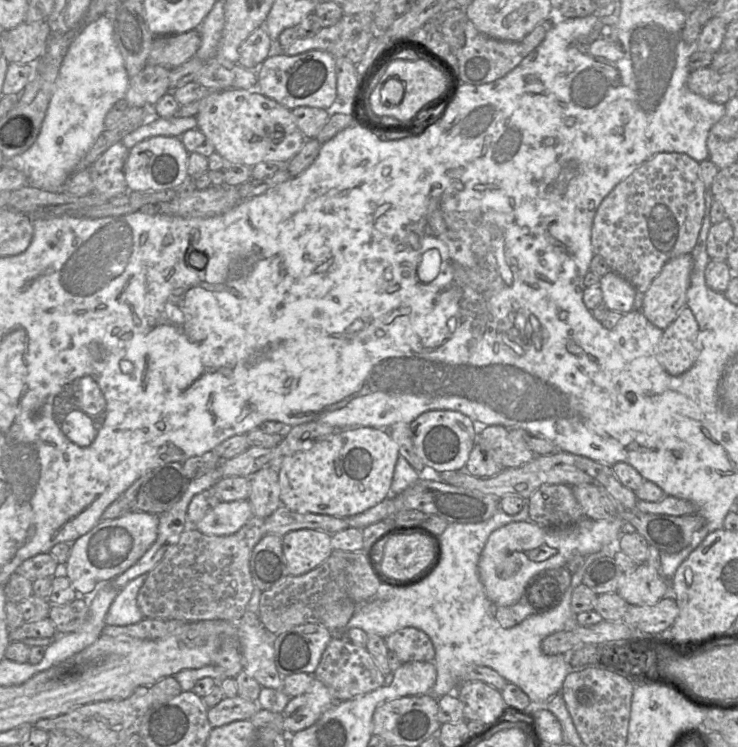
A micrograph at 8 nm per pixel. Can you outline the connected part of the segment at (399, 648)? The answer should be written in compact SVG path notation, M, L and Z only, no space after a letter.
M401 628L385 637L389 651L394 652L402 663L433 662L435 649L430 637L417 628Z

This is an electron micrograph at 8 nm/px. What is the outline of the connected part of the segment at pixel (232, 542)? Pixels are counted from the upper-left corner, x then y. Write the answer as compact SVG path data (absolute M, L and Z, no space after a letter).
M280 506L270 516L251 518L239 531L228 536L206 535L188 527L178 542L171 546L161 561L147 573L146 580L137 595L137 605L144 618L177 619L195 622L201 620L226 620L237 623L247 611L247 604L255 589L250 573L250 555L256 544L266 535L283 536L300 529L320 530L331 535L349 528L348 518L312 513L298 513Z

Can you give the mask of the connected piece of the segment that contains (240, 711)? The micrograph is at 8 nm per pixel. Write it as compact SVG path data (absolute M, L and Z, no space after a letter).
M236 695L225 697L214 707L208 709L208 720L213 727L220 727L238 720L249 720L261 706L256 701L249 701Z

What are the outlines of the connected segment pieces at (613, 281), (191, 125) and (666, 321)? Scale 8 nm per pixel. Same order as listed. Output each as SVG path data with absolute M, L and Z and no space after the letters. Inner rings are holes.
M609 272L600 278L599 286L603 293L603 305L609 311L627 314L634 309L636 290L624 277Z
M196 117L158 118L152 123L143 125L127 135L121 143L128 149L136 144L157 136L180 138L186 131L197 128Z
M691 254L669 260L644 293L640 311L657 328L665 330L687 305L692 267Z

